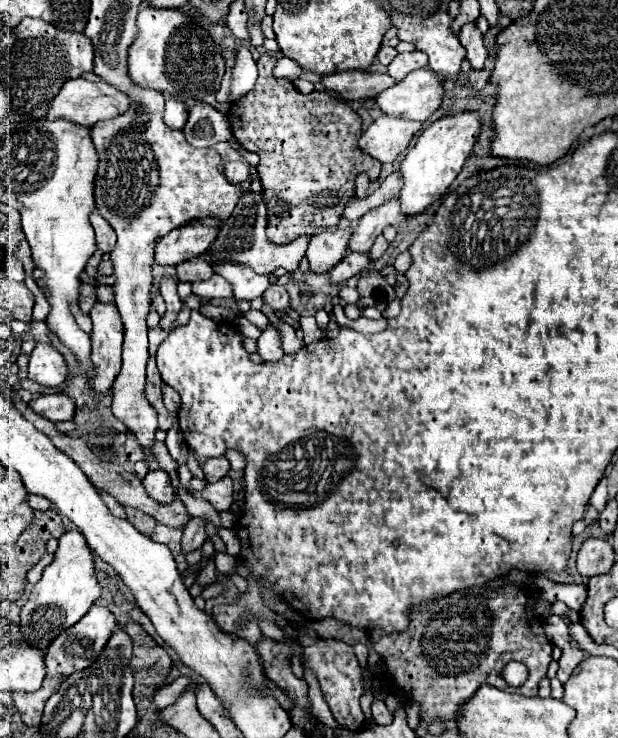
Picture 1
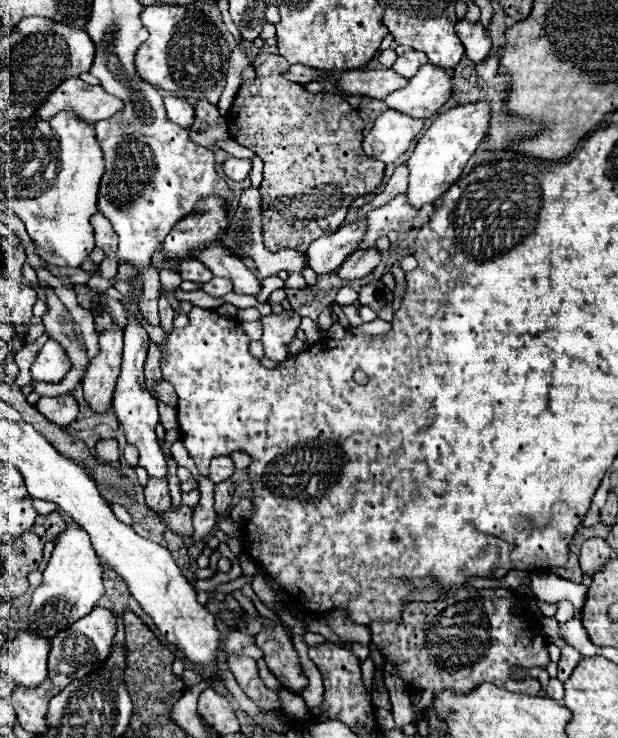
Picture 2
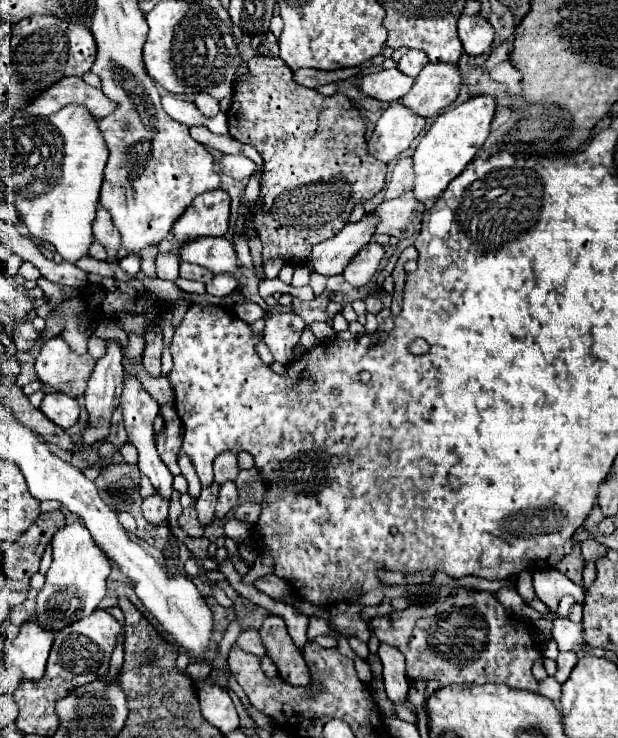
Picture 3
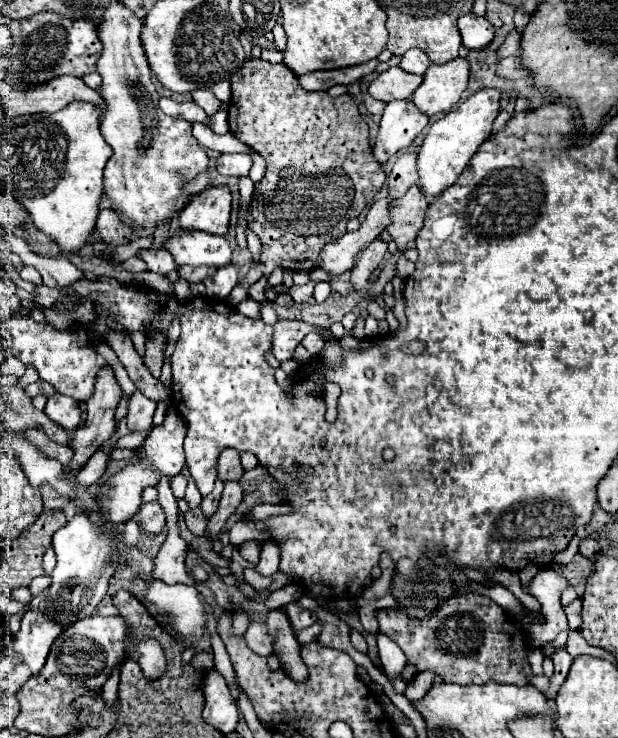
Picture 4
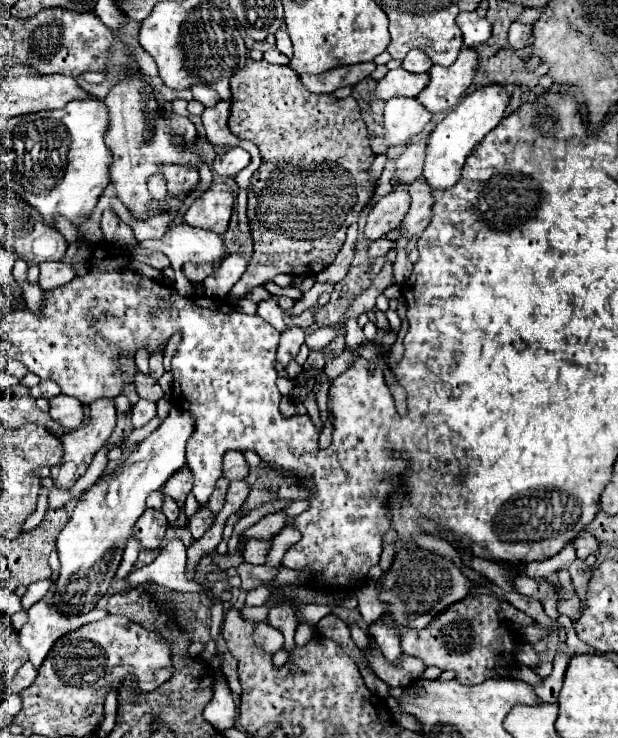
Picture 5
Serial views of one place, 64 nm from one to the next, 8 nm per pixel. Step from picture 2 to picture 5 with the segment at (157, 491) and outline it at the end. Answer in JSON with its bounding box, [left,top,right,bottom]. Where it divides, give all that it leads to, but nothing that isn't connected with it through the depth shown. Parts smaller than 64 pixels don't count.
[134,508,168,548]

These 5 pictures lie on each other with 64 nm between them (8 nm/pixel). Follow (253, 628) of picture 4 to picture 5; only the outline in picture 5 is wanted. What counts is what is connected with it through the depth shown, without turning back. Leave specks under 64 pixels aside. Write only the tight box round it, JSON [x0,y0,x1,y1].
[252,622,284,654]

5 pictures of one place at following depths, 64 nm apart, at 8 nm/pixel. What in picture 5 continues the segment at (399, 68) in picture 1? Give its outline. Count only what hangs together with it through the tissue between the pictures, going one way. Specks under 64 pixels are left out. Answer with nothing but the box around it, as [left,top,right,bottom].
[402,50,432,72]

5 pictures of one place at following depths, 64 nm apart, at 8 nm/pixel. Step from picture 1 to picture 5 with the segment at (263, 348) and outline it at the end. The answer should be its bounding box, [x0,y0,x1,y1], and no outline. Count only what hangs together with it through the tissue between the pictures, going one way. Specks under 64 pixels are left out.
[276,326,304,366]

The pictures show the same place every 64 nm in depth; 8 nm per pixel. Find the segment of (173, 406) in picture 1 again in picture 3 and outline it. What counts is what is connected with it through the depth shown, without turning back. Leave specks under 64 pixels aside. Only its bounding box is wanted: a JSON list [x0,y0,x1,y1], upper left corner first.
[136,366,174,406]

